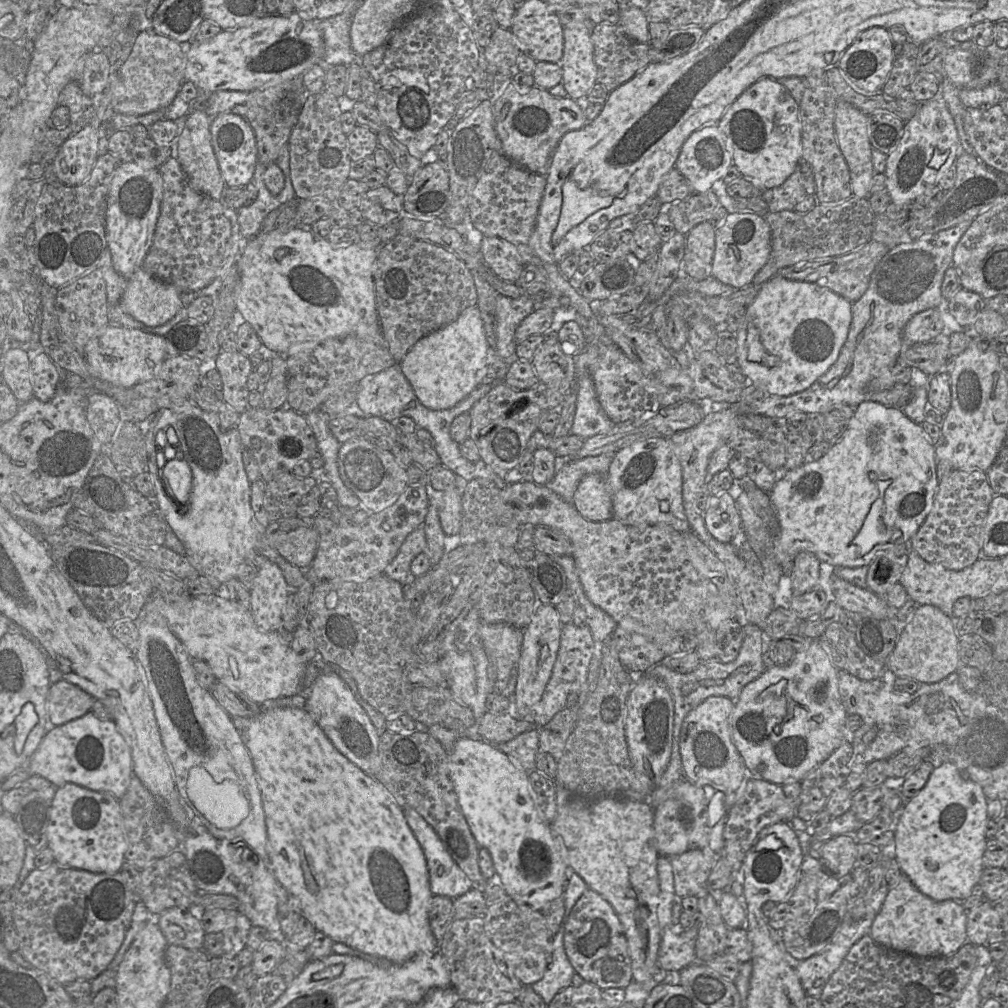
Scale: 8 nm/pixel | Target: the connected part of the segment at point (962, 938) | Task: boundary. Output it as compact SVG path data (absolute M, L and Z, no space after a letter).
M902 875L898 883L889 888L871 925L870 936L877 944L900 953L918 957L948 957L968 941L966 912L956 900L936 901L927 897L907 876Z

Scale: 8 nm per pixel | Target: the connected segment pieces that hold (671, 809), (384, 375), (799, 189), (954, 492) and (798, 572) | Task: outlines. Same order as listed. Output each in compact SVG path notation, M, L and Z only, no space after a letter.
M681 778L669 790L667 799L653 809L655 845L660 856L671 857L694 848L710 849L714 853L720 853L722 855L727 812L724 807L722 794L716 791L714 787L710 785L699 786L686 778Z
M399 364L378 372L365 376L357 384L357 394L354 410L364 416L375 416L393 423L402 416L410 417L418 427L426 429L434 438L435 451L437 452L442 465L451 470L455 475L460 475L468 482L476 478L503 478L505 483L510 485L524 479L524 475L518 467L509 471L493 469L490 465L480 459L471 462L466 459L450 435L450 427L454 419L463 413L469 413L474 404L483 398L493 387L494 384L481 384L475 388L464 400L452 408L445 410L430 410L423 406L418 400L414 390L402 373Z
M797 169L778 187L762 191L761 198L767 203L768 210L778 212L795 210L807 193L801 183Z
M952 469L938 483L932 508L918 531L910 540L910 549L928 562L937 563L951 570L962 570L972 565L981 554L982 529L994 493L986 473L981 470Z
M800 552L794 557L792 567L793 595L804 594L819 583L821 561L811 552Z

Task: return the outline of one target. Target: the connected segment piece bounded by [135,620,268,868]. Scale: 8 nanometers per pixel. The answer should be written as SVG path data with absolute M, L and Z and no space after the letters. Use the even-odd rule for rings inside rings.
M137 620L137 627L139 645L135 656L143 669L161 742L177 791L185 803L188 820L196 815L214 837L229 839L231 843L242 841L241 845L246 844L268 868L267 828L261 794L242 734L210 691L198 682L193 660L172 630L164 624L150 624L141 620ZM195 766L203 767L216 783L232 780L239 785L249 803L249 814L238 826L232 829L217 828L198 812L187 794L186 787L189 770Z

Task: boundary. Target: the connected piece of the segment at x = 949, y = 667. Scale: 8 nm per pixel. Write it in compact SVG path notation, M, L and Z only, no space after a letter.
M919 605L902 629L887 660L887 669L895 677L910 678L920 683L935 683L957 672L959 667L958 634L955 631L954 617L946 615L934 605Z

